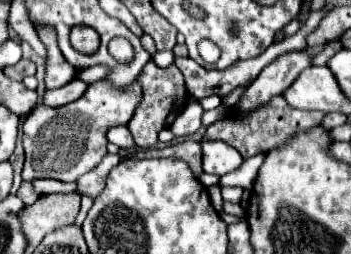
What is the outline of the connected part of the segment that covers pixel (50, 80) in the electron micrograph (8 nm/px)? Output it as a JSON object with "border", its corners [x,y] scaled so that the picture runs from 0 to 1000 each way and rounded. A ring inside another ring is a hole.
{"border":[[[103,110],[103,118],[108,118],[108,142],[114,142],[120,173],[137,197],[131,307],[125,307],[131,346],[171,346],[188,323],[199,323],[217,291],[211,291],[211,276],[199,276],[199,252],[177,228],[177,213],[165,197],[165,173],[154,165],[154,118],[120,118],[120,110]]]}

